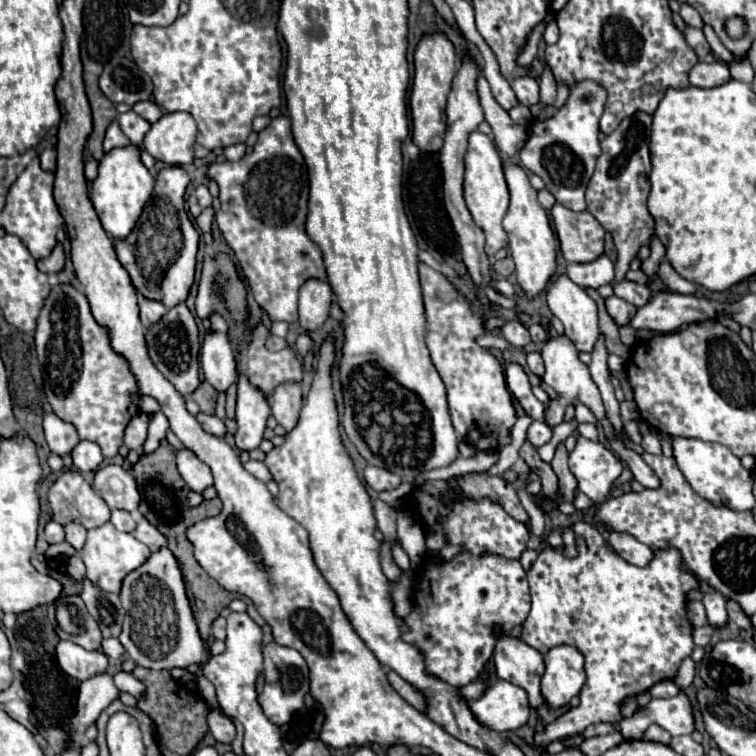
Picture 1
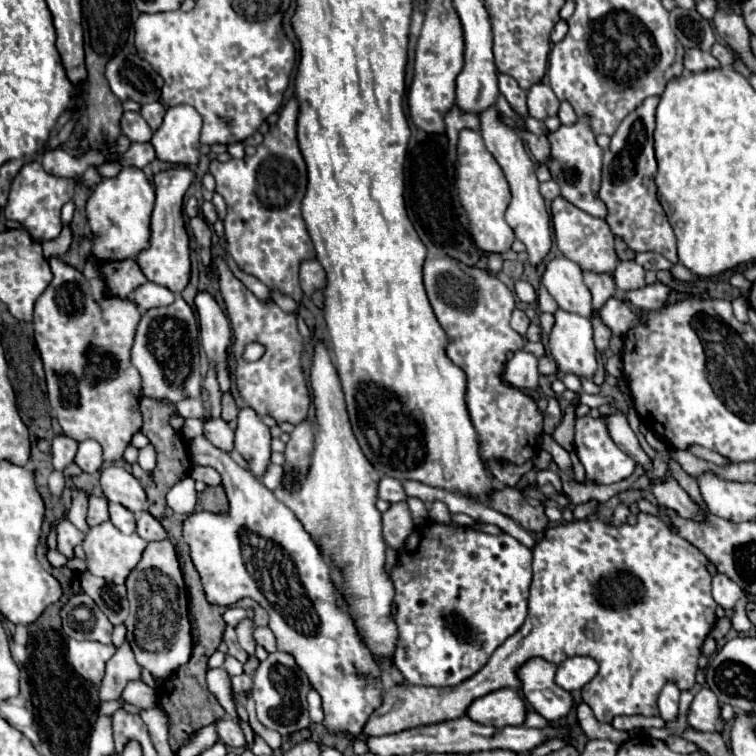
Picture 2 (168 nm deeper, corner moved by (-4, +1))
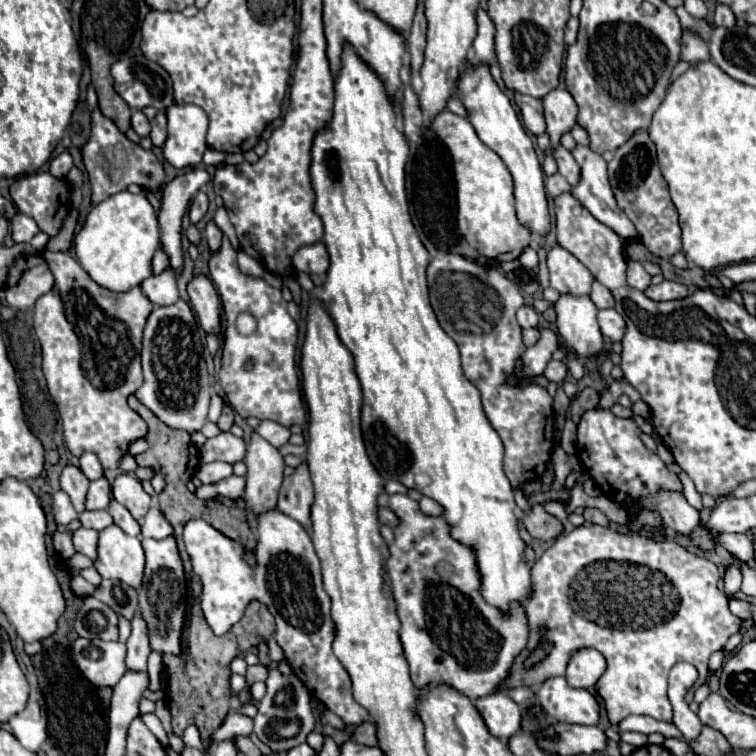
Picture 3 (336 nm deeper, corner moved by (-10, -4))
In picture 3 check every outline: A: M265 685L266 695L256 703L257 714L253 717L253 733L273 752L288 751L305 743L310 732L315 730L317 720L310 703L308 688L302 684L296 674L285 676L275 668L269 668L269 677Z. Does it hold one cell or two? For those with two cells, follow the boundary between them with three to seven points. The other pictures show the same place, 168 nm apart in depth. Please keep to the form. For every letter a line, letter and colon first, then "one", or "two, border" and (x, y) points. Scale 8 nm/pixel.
A: one

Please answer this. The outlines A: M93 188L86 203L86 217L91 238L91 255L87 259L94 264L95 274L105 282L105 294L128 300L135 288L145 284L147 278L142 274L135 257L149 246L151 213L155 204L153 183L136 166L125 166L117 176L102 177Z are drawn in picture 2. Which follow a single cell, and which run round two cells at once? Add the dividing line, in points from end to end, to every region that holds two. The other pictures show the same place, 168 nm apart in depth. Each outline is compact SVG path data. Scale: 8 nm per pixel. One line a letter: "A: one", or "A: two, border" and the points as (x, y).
A: two, border (90, 255), (103, 261), (106, 259), (129, 257), (134, 259)

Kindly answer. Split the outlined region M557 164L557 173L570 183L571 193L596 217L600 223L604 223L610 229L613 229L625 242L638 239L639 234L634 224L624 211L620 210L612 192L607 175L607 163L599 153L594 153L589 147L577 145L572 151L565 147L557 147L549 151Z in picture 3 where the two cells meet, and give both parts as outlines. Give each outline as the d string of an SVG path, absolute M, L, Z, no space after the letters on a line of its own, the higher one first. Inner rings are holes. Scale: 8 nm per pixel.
M577 145L571 153L574 160L580 165L581 170L580 182L578 182L576 187L571 188L572 195L592 213L593 217L596 217L600 223L604 223L604 225L613 229L625 242L638 239L639 234L636 227L626 213L618 207L607 175L607 163L602 158L602 155L594 153L589 147L583 147L582 145Z
M557 147L549 151L557 164L557 173L561 173L562 176L570 183L571 188L576 187L580 182L581 170L578 162L574 160L571 151L565 147Z

